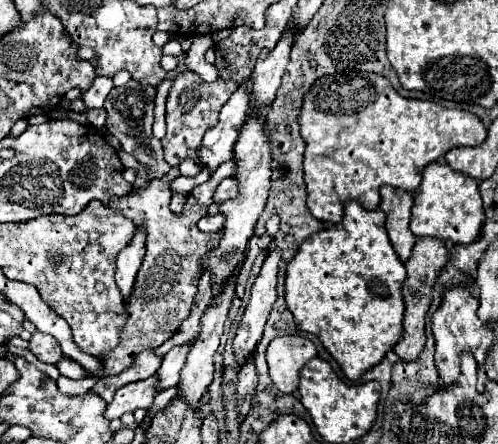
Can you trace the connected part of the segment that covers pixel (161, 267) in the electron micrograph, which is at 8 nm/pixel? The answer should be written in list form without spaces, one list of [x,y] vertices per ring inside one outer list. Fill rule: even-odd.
[[[229,160],[221,164],[205,184],[193,188],[193,192],[187,198],[185,212],[181,216],[175,216],[169,210],[169,186],[165,184],[165,180],[153,180],[149,182],[147,188],[135,194],[113,198],[111,208],[115,212],[131,218],[135,226],[145,228],[147,252],[145,252],[141,270],[137,272],[137,282],[133,284],[133,302],[125,302],[127,322],[121,330],[121,342],[119,346],[113,348],[113,352],[103,354],[99,358],[105,374],[123,372],[133,364],[139,352],[161,346],[177,332],[177,326],[189,316],[193,298],[197,294],[199,274],[201,274],[201,256],[217,246],[217,240],[221,234],[221,232],[213,232],[213,234],[201,232],[197,228],[197,220],[207,214],[207,206],[213,202],[217,184],[223,178],[227,178],[233,168],[235,168],[235,160]]]

